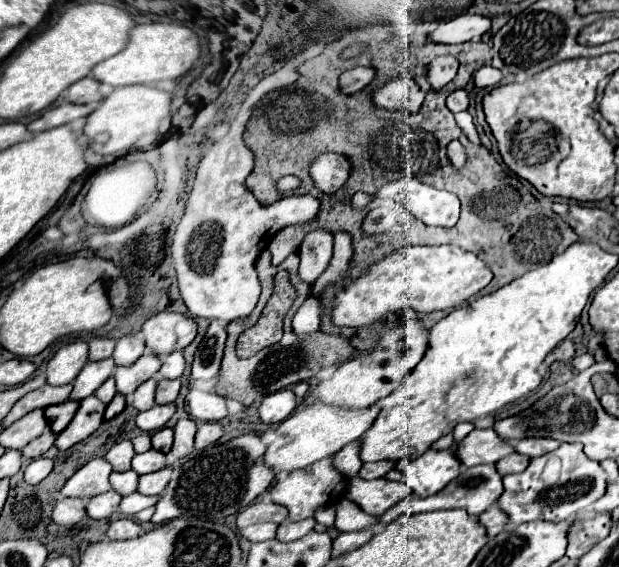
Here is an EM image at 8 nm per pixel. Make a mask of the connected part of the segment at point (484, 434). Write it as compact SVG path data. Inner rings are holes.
M475 428L457 446L457 458L463 462L463 466L495 464L513 452L515 452L513 444L505 442L505 438L501 438L493 428L487 428L487 430Z

